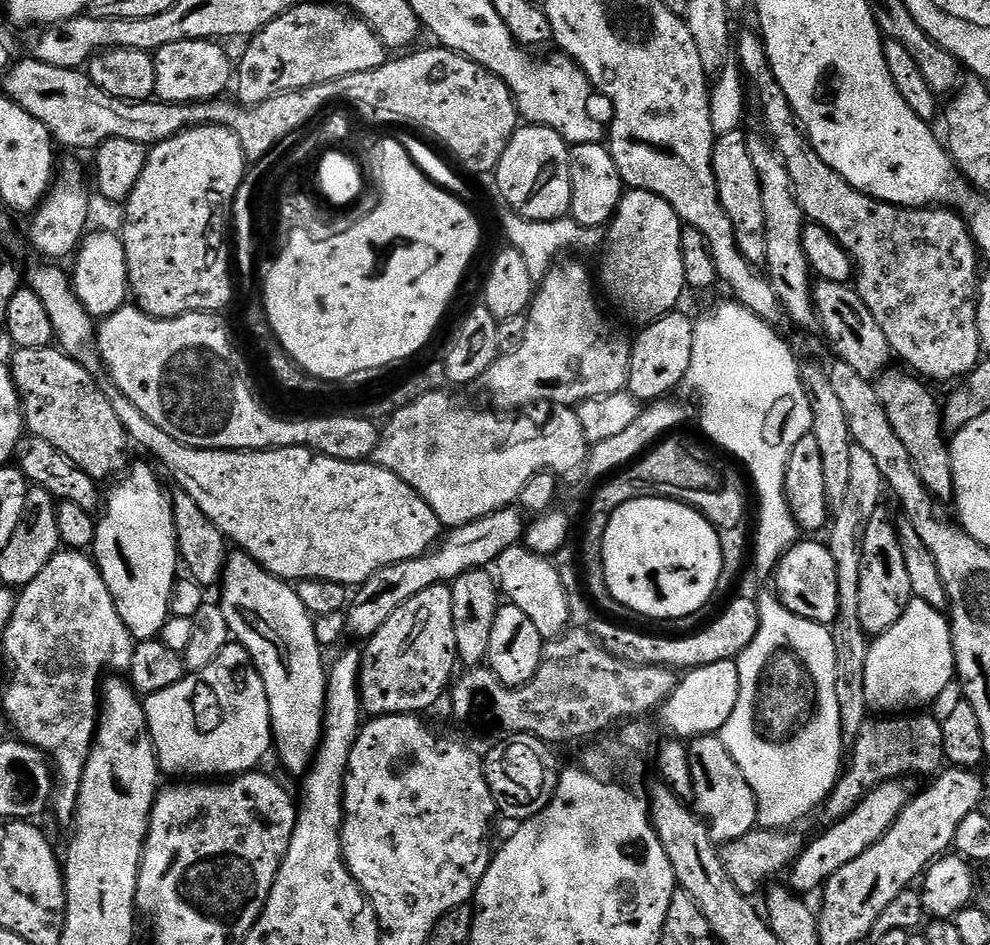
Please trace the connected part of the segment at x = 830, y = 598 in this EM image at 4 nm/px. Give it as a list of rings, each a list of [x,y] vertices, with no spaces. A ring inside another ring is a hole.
[[[804,538],[784,553],[774,569],[776,588],[774,594],[798,618],[806,618],[815,624],[835,625],[838,614],[838,566],[827,543],[816,538]],[[804,540],[804,541],[803,541]]]

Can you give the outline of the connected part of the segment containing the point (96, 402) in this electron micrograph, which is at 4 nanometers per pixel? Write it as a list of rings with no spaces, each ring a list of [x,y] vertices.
[[[56,346],[16,348],[13,353],[10,367],[20,395],[20,404],[24,407],[27,431],[38,438],[46,438],[46,442],[50,442],[54,450],[70,458],[70,462],[78,466],[78,470],[90,474],[92,480],[103,482],[107,476],[118,475],[128,464],[130,441],[122,422],[118,422],[118,414],[114,414],[114,406],[110,406],[110,398],[106,398],[106,394],[100,389],[100,380]]]

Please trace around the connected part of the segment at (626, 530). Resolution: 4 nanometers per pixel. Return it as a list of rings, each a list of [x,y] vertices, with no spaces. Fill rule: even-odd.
[[[653,494],[637,495],[630,502],[618,506],[612,516],[607,517],[605,538],[602,542],[601,556],[604,559],[604,584],[609,587],[609,592],[616,599],[617,605],[621,609],[629,608],[632,612],[637,612],[640,616],[649,616],[652,620],[680,620],[683,621],[690,614],[707,609],[708,599],[717,595],[716,587],[720,581],[720,575],[724,569],[724,546],[720,543],[720,533],[718,529],[701,513],[696,511],[691,505],[683,503],[677,499],[669,499],[667,496]]]

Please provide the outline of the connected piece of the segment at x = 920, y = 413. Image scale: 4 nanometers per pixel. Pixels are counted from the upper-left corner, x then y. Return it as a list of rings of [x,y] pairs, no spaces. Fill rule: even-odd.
[[[896,367],[881,372],[875,381],[878,398],[882,398],[882,406],[886,409],[886,418],[890,418],[890,426],[894,426],[902,446],[906,446],[909,451],[914,468],[918,470],[918,478],[922,478],[926,490],[930,490],[938,502],[951,501],[956,494],[954,470],[950,444],[944,431],[941,401],[936,401],[928,393],[929,385],[921,377],[903,367]]]

